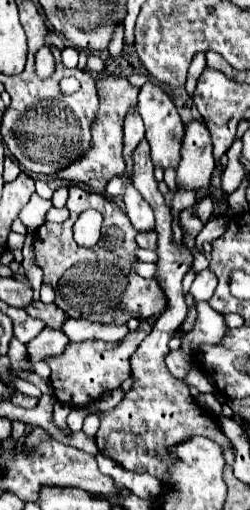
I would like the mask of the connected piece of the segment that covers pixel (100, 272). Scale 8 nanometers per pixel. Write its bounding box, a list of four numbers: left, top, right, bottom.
[33,185,167,325]

